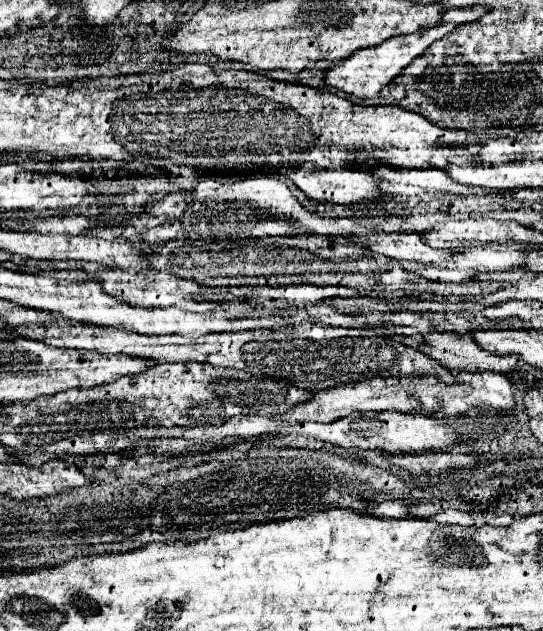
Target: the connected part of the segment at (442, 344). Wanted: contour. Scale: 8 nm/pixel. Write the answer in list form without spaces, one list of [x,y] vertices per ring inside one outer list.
[[[431,331],[424,338],[423,342],[417,342],[416,339],[404,335],[391,335],[395,341],[414,349],[420,350],[423,347],[423,353],[431,355],[431,358],[439,361],[441,365],[449,367],[449,369],[457,369],[457,371],[467,371],[467,373],[481,373],[481,371],[493,371],[493,373],[503,373],[503,375],[511,375],[513,373],[513,357],[499,357],[493,355],[485,349],[481,349],[471,335],[455,335],[449,331]]]

